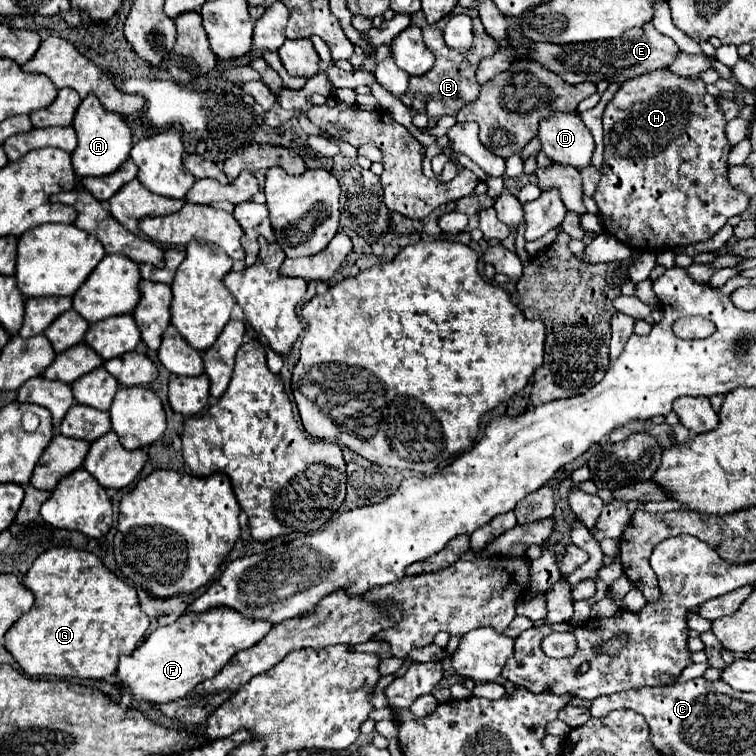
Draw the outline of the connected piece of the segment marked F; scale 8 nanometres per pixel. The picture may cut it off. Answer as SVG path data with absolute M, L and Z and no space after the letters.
M211 608L209 612L187 612L173 624L153 630L147 640L129 656L119 658L119 682L129 686L137 700L151 700L157 704L187 696L207 678L213 678L221 668L241 650L257 644L271 624L265 620L245 620L233 608Z

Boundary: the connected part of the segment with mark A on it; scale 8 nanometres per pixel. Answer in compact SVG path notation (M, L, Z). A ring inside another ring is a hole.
M89 94L81 104L73 120L73 128L77 132L77 148L71 152L73 170L77 176L105 176L115 172L127 158L131 150L131 130L123 116L115 112L107 112L101 102Z

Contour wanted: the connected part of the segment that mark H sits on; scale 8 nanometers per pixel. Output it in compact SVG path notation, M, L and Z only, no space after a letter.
M655 70L655 72L631 78L625 84L621 84L621 88L613 96L613 100L605 106L605 112L603 112L605 160L603 160L603 168L601 168L601 182L599 182L597 192L593 196L599 210L601 210L605 230L609 234L617 236L617 240L625 242L627 246L633 244L635 248L641 248L641 252L647 252L647 250L655 250L655 248L661 248L661 246L675 248L675 246L687 246L687 244L709 240L717 230L721 230L727 224L729 216L743 214L749 206L749 198L743 196L741 192L733 190L727 182L727 168L729 168L727 154L731 150L731 144L725 138L725 124L727 122L723 118L723 112L721 112L717 100L711 94L707 94L705 82L701 82L701 78L681 78L681 76L675 76L675 74L665 72L665 70Z

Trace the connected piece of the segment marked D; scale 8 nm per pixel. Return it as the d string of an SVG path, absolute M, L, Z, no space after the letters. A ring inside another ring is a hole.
M557 112L549 120L543 120L539 124L539 138L551 162L577 170L591 164L595 142L577 112Z

